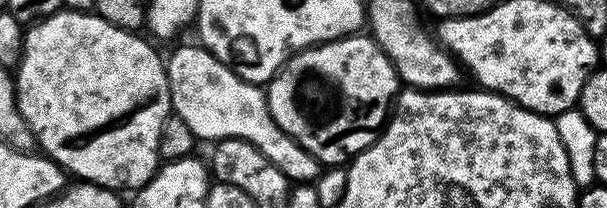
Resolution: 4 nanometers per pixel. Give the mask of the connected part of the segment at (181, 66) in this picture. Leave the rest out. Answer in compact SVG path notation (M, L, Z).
M197 43L181 45L170 57L168 55L167 68L172 112L190 129L194 138L201 140L202 137L208 143L216 143L227 137L239 137L249 141L270 163L279 167L290 182L313 183L321 177L323 166L317 162L320 160L308 153L296 136L293 138L287 130L281 129L273 118L270 98L262 86L244 81L235 70Z

